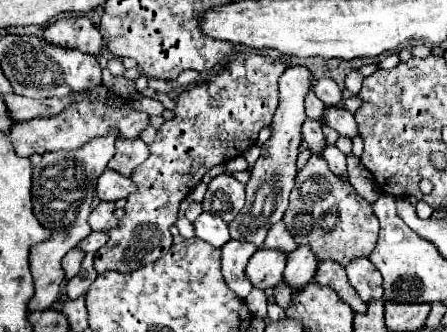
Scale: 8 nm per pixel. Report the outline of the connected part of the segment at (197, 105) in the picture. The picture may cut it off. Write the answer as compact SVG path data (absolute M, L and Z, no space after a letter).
M235 54L233 60L227 62L223 70L219 70L205 82L197 82L185 88L177 96L177 106L173 110L175 118L165 120L165 124L157 130L155 140L149 144L149 158L143 164L139 164L131 174L131 180L137 184L137 192L127 198L123 220L119 220L113 232L107 232L109 240L95 254L97 274L109 272L109 270L129 274L149 262L159 260L163 254L169 252L173 244L173 236L169 228L177 220L181 200L201 182L201 178L213 166L223 164L239 154L245 154L255 144L259 130L271 124L273 112L277 110L277 100L279 100L277 80L287 68L289 64L283 60L273 60L259 54Z

